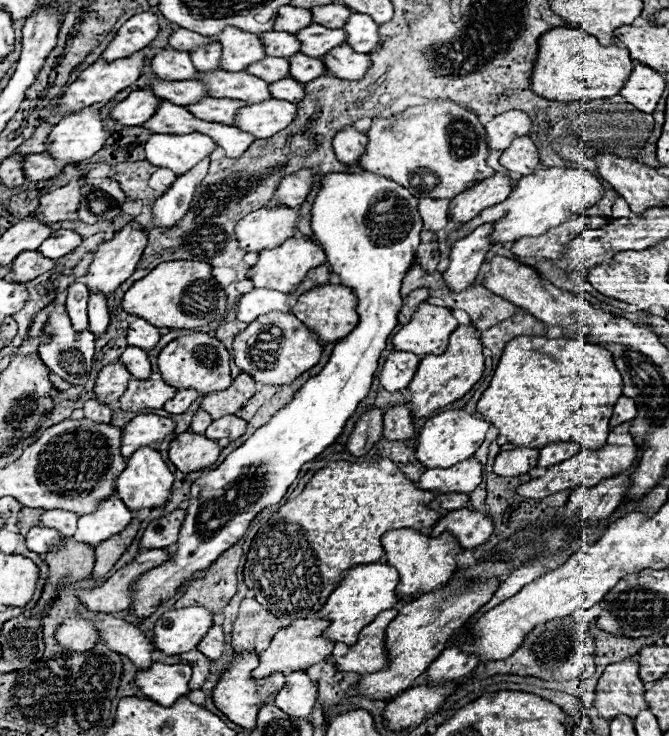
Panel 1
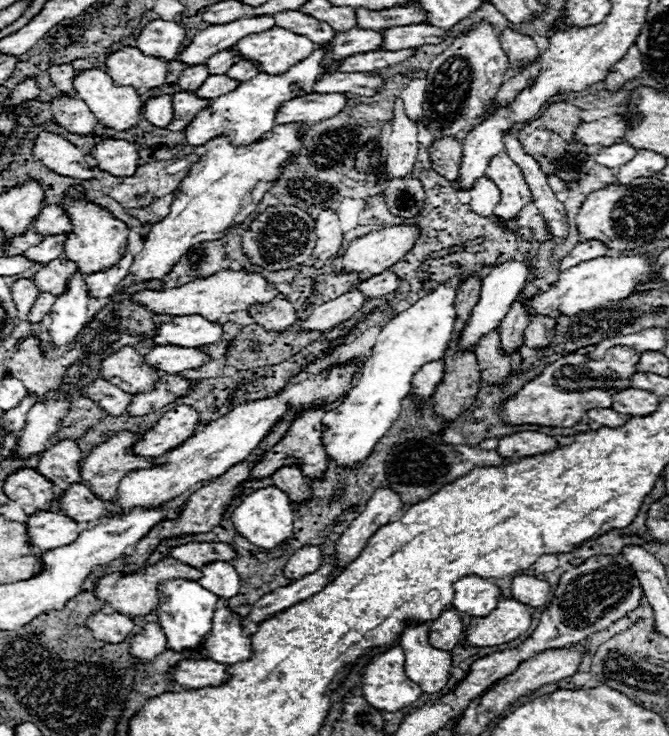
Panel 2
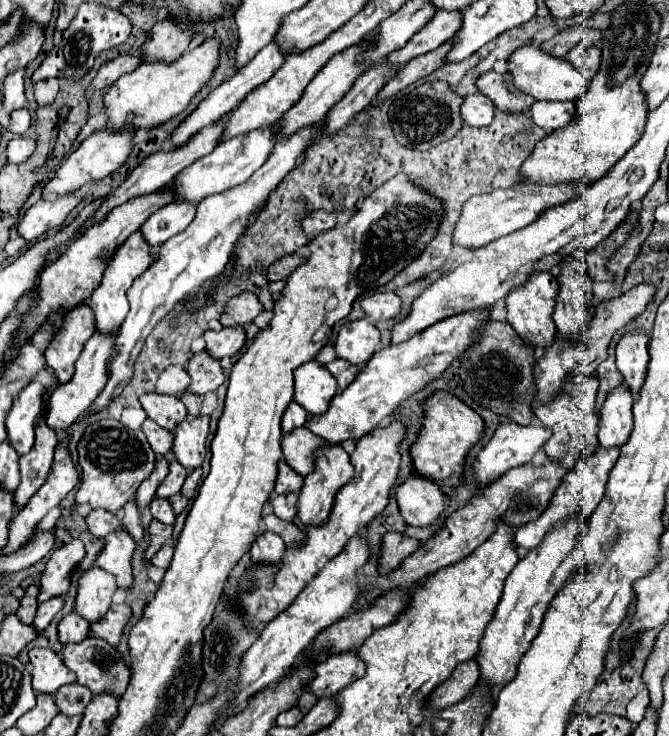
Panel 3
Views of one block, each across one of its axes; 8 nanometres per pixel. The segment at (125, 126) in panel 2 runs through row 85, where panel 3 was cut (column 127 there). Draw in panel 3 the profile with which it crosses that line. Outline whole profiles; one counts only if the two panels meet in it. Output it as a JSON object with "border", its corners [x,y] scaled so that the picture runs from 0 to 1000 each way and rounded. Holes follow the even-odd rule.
{"border":[[[314,52],[299,63],[275,71],[266,82],[260,82],[260,87],[236,87],[236,82],[230,82],[230,87],[209,87],[200,98],[185,101],[161,120],[155,130],[155,152],[161,155],[161,171],[176,177],[188,166],[191,155],[203,155],[206,160],[200,163],[200,168],[206,174],[224,174],[239,171],[257,158],[275,152],[284,136],[320,103],[320,95],[329,84],[329,57],[329,52]]]}

